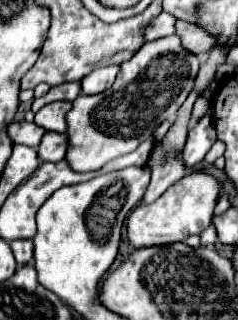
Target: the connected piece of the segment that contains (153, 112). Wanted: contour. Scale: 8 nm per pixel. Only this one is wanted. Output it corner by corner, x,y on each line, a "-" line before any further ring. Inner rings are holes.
170,35
144,43
140,51
120,65
120,73
110,89
98,95
80,95
66,115
68,153
74,171
96,171
108,161
132,153
142,141
152,137
156,127
176,115
194,87
200,59
180,45
180,37

